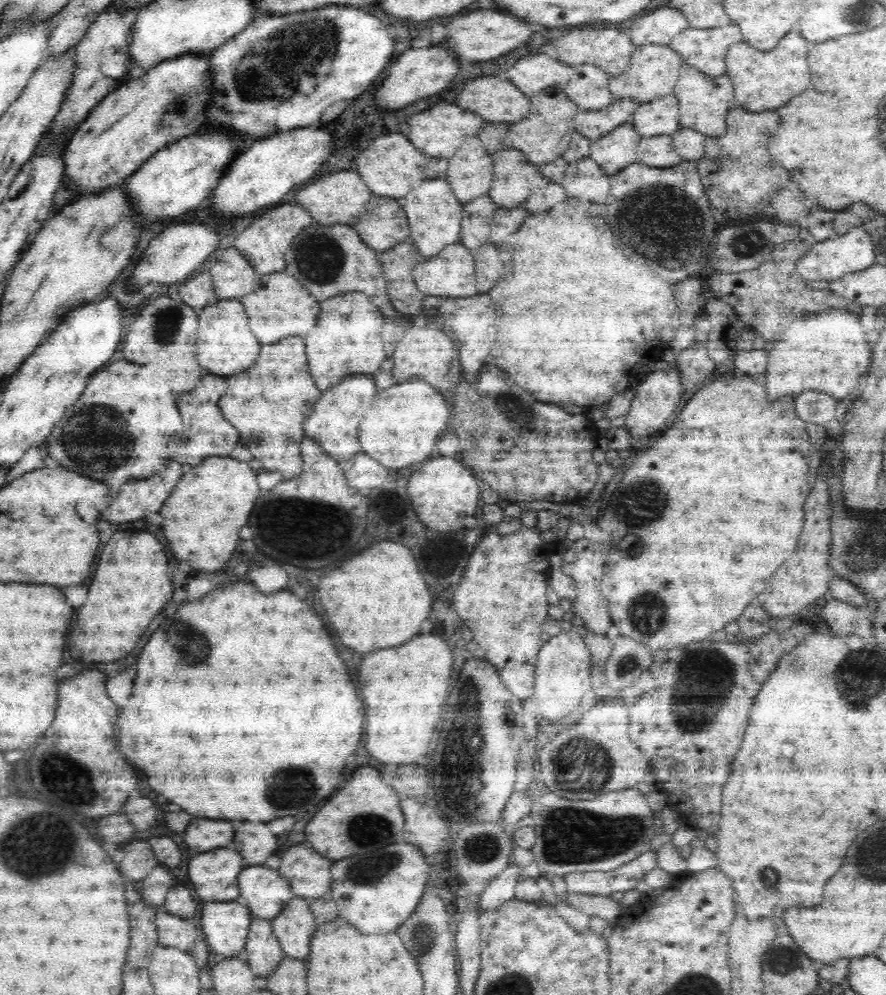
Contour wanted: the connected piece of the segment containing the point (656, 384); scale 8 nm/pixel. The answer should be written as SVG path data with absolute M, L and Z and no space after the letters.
M672 364L664 372L651 372L646 378L642 378L642 382L638 386L637 392L631 401L631 406L626 414L626 422L624 428L632 435L632 438L640 439L645 437L654 438L658 432L662 432L666 422L669 422L674 414L674 410L678 408L682 395L684 395L683 382L677 368Z

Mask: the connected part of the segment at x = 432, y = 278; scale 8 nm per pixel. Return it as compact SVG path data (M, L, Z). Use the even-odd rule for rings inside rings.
M460 242L417 263L412 272L420 292L441 297L472 296L478 292L474 278L474 258Z

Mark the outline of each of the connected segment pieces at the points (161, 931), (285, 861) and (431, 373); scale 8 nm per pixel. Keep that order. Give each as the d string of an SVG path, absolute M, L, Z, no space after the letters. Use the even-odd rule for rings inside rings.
M160 910L156 914L158 942L164 947L174 947L192 952L198 938L198 928L192 920L183 919Z
M292 846L282 856L279 874L290 883L295 897L314 900L331 890L333 864L310 848Z
M422 324L424 328L410 328L406 330L404 338L400 340L396 352L394 352L394 378L398 382L404 380L422 379L432 386L442 386L446 382L446 376L452 368L452 360L456 356L454 342L440 330L432 330L428 325Z

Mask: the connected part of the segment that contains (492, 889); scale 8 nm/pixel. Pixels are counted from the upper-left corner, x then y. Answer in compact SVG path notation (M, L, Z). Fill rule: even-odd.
M510 864L504 872L489 882L488 886L479 894L477 908L481 915L502 907L502 904L508 903L508 900L515 899L516 884L519 882L522 870L522 867Z

